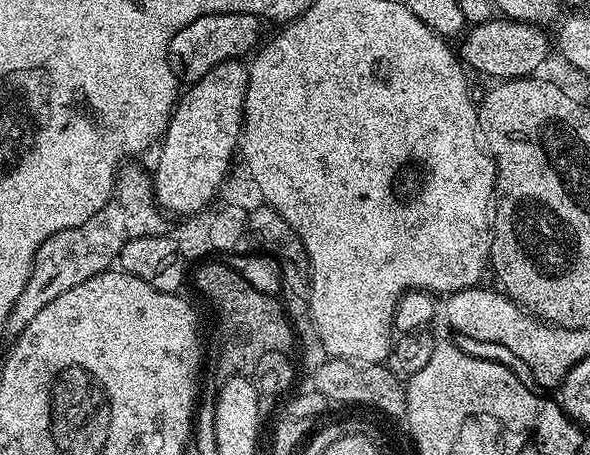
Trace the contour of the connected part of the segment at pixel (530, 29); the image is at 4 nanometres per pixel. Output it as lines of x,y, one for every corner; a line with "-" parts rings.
495,17
486,23
471,26
461,36
460,58
471,72
491,75
491,80
524,79
541,72
542,63
552,51
552,39
545,35
541,26
518,23
514,19

